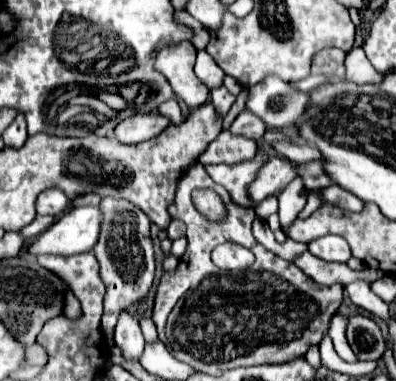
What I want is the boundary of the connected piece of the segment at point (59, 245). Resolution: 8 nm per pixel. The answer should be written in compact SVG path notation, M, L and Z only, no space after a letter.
M78 206L64 212L36 242L28 248L30 254L60 254L72 256L90 252L102 230L100 206Z

